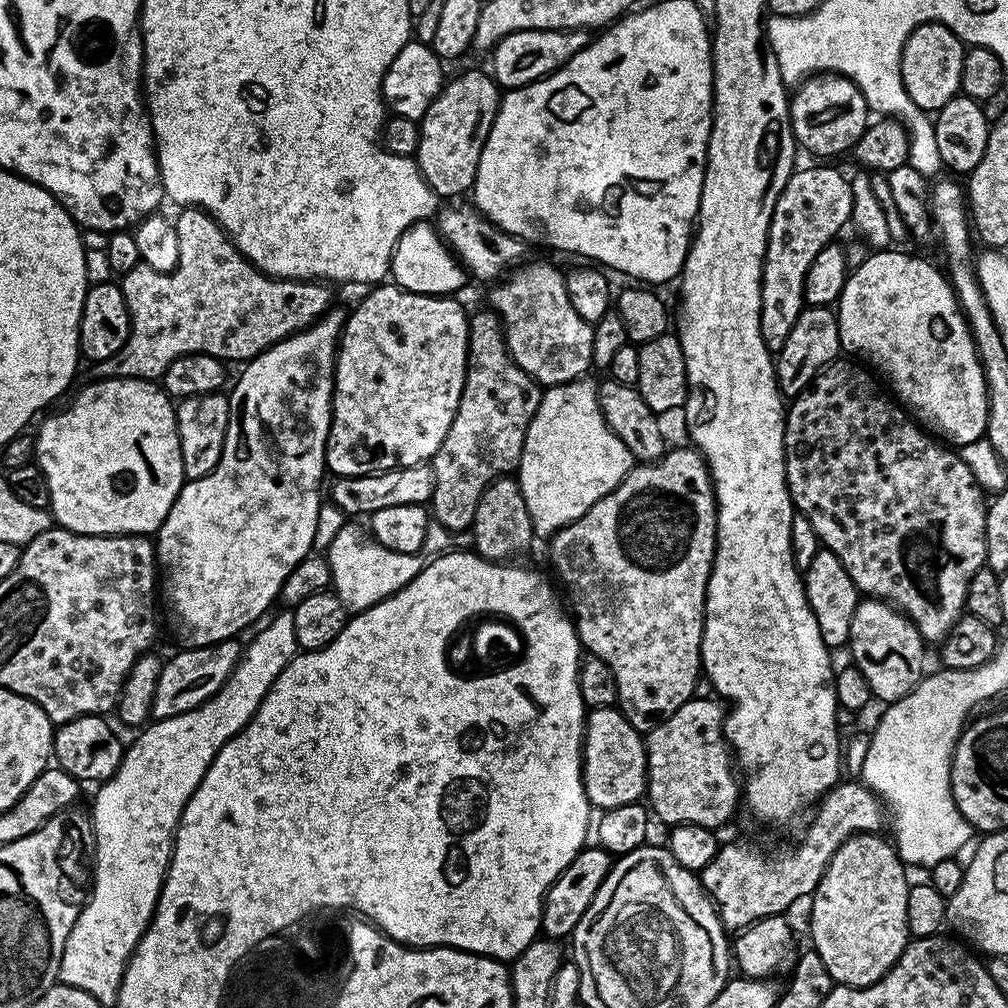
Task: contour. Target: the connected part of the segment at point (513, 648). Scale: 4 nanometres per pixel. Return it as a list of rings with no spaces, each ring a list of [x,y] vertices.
[[[497,607],[479,608],[480,616],[464,616],[458,622],[458,628],[450,634],[448,642],[458,648],[454,662],[458,664],[460,678],[466,676],[472,681],[480,681],[486,676],[506,676],[512,670],[512,664],[524,658],[524,640],[522,640],[522,618],[511,616],[508,611],[499,611]]]

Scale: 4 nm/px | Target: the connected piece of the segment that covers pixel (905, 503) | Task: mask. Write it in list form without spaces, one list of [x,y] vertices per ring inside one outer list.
[[[837,358],[823,368],[807,389],[791,401],[784,417],[784,469],[788,493],[793,509],[804,516],[810,526],[814,526],[814,534],[818,534],[821,545],[832,552],[838,562],[842,562],[857,593],[873,600],[885,600],[893,608],[899,608],[916,623],[920,637],[926,642],[943,642],[965,611],[964,603],[970,578],[974,578],[976,571],[986,564],[986,500],[983,500],[985,497],[974,474],[970,474],[970,466],[962,462],[959,451],[953,450],[947,443],[925,431],[895,399],[887,400],[884,397],[885,389],[880,389],[875,379],[877,377],[867,367],[848,358]]]

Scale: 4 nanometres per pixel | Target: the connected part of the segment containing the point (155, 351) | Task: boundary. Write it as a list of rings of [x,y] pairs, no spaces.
[[[191,206],[185,207],[181,212],[184,213],[174,220],[180,247],[178,266],[174,271],[159,272],[141,262],[134,266],[134,270],[123,273],[119,286],[124,291],[132,325],[118,354],[95,361],[95,379],[119,378],[156,382],[163,377],[170,362],[183,356],[215,356],[221,362],[247,362],[279,340],[285,340],[286,337],[315,324],[333,307],[332,292],[328,289],[331,287],[327,283],[315,280],[278,280],[267,276],[236,249],[236,245],[228,239],[224,227],[210,212]]]

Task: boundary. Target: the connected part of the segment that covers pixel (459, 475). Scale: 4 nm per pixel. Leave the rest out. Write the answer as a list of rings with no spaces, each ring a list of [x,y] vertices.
[[[491,310],[473,311],[468,317],[468,369],[462,398],[458,402],[454,422],[450,422],[450,430],[446,430],[442,446],[438,446],[430,461],[434,474],[430,512],[435,523],[452,532],[471,529],[474,510],[478,510],[478,498],[482,498],[486,486],[490,486],[490,482],[494,482],[499,476],[515,473],[519,469],[526,430],[538,410],[541,395],[541,385],[536,383],[533,376],[526,374],[526,370],[518,366],[518,362],[514,362],[504,340],[504,325],[500,323],[500,317]]]

